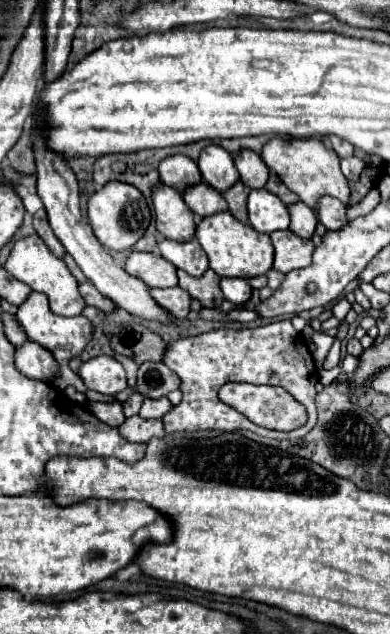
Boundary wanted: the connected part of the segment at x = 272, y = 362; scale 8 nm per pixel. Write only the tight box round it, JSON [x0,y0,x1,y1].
[162,319,318,439]

